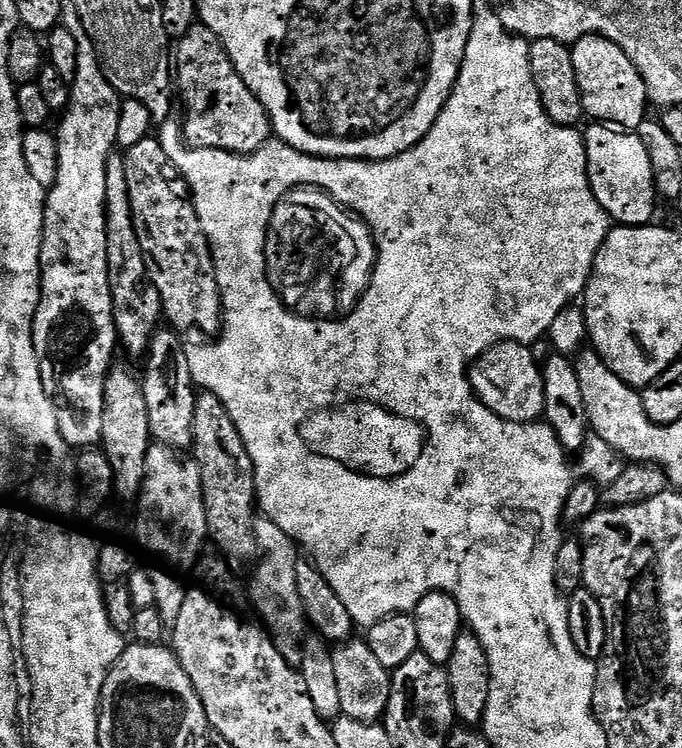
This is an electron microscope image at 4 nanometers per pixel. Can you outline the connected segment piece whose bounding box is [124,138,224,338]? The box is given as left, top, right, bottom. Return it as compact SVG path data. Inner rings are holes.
M149 138L138 142L138 146L130 146L124 152L124 161L126 183L130 186L130 204L134 210L134 226L138 230L142 250L148 255L152 281L162 294L167 323L177 324L172 325L177 329L197 328L205 332L208 338L215 337L224 322L224 298L220 295L220 283L216 281L216 259L212 257L212 245L204 233L204 221L196 213L192 189L174 166L168 151L160 145L159 139Z

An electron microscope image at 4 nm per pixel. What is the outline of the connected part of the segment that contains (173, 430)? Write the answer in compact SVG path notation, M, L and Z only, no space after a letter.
M161 330L152 339L152 347L146 357L148 370L142 374L142 383L153 441L157 444L169 444L177 450L188 450L193 447L196 438L194 412L198 388L192 379L186 347L175 336L177 333L172 332Z

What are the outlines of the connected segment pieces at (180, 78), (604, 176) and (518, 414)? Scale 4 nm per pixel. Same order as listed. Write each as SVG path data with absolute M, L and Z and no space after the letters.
M197 23L186 35L179 37L174 48L174 80L178 85L178 96L184 99L184 124L182 135L189 145L198 148L217 148L223 152L251 154L264 147L273 139L272 120L262 102L246 86L246 82L232 65L232 59L224 48L224 43L217 38L214 30Z
M592 122L589 125L588 129L583 129L582 135L594 198L598 198L609 221L617 225L629 228L651 225L652 215L656 212L658 193L654 182L654 170L650 166L650 154L646 154L646 146L642 146L635 131L621 130L599 122Z
M507 340L483 352L468 373L472 389L484 405L498 418L515 424L534 424L544 415L546 394L544 374L538 358L527 343Z

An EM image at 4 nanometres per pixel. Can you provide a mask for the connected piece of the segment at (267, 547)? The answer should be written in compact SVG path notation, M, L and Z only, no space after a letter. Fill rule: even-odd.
M267 518L256 521L256 542L262 555L260 565L252 576L252 592L250 588L250 604L256 607L255 615L266 625L276 648L296 666L302 655L302 641L305 639L306 617L302 598L298 592L298 553L297 545L274 522Z

